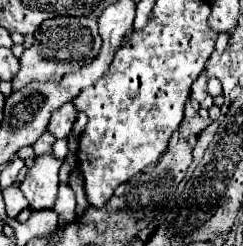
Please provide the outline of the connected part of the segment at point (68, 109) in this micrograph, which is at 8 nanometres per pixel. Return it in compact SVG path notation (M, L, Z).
M66 102L62 108L58 108L52 118L50 118L50 124L48 124L48 132L54 136L54 138L68 138L72 126L74 126L74 120L76 120L76 108L72 102Z

